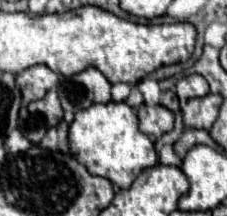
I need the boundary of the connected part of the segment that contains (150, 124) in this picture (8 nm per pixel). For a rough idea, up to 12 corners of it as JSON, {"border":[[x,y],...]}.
{"border":[[162,105],[138,109],[140,131],[162,137],[172,131],[174,115]]}

